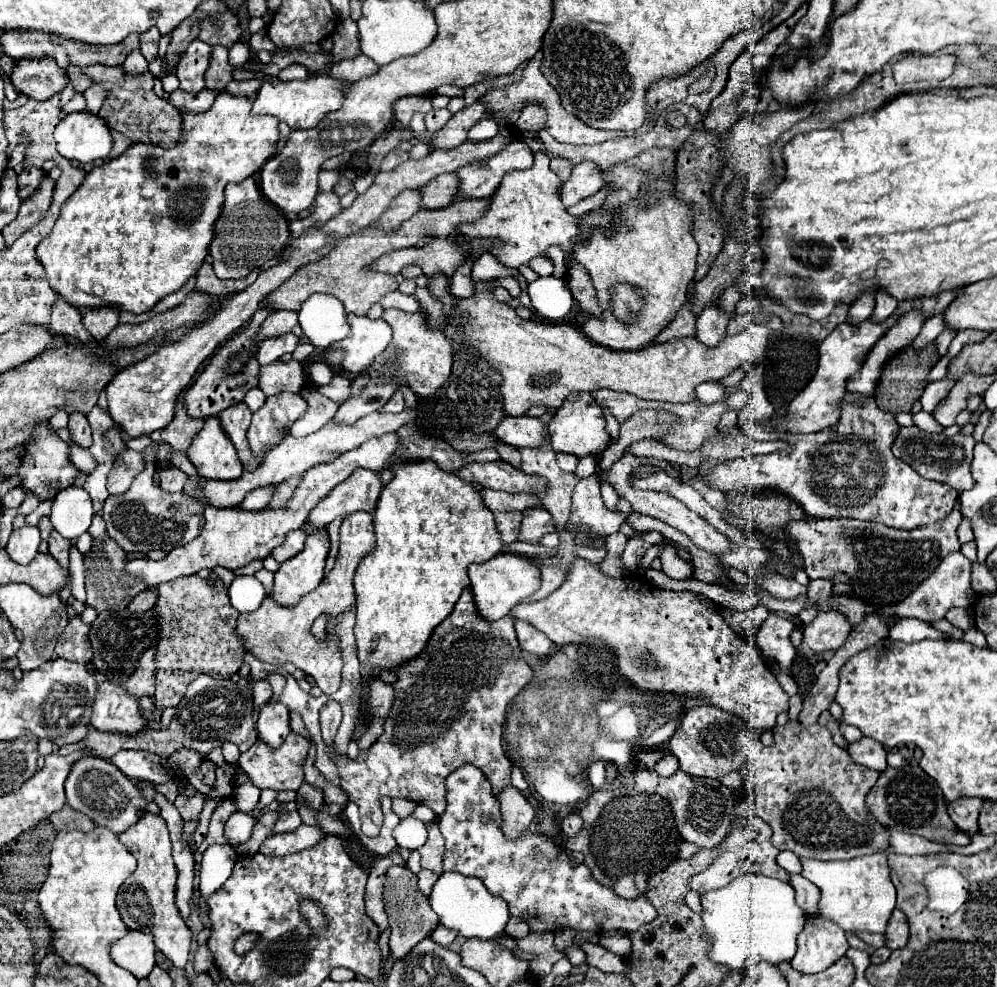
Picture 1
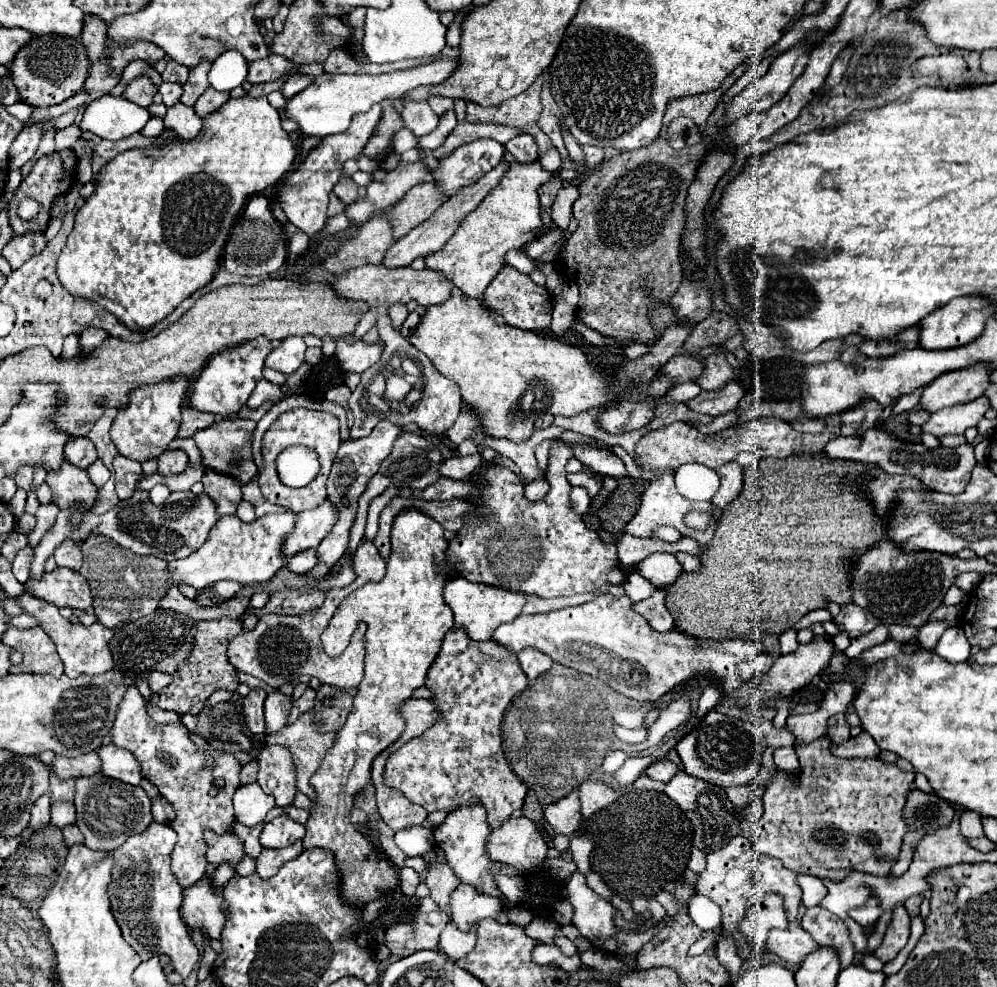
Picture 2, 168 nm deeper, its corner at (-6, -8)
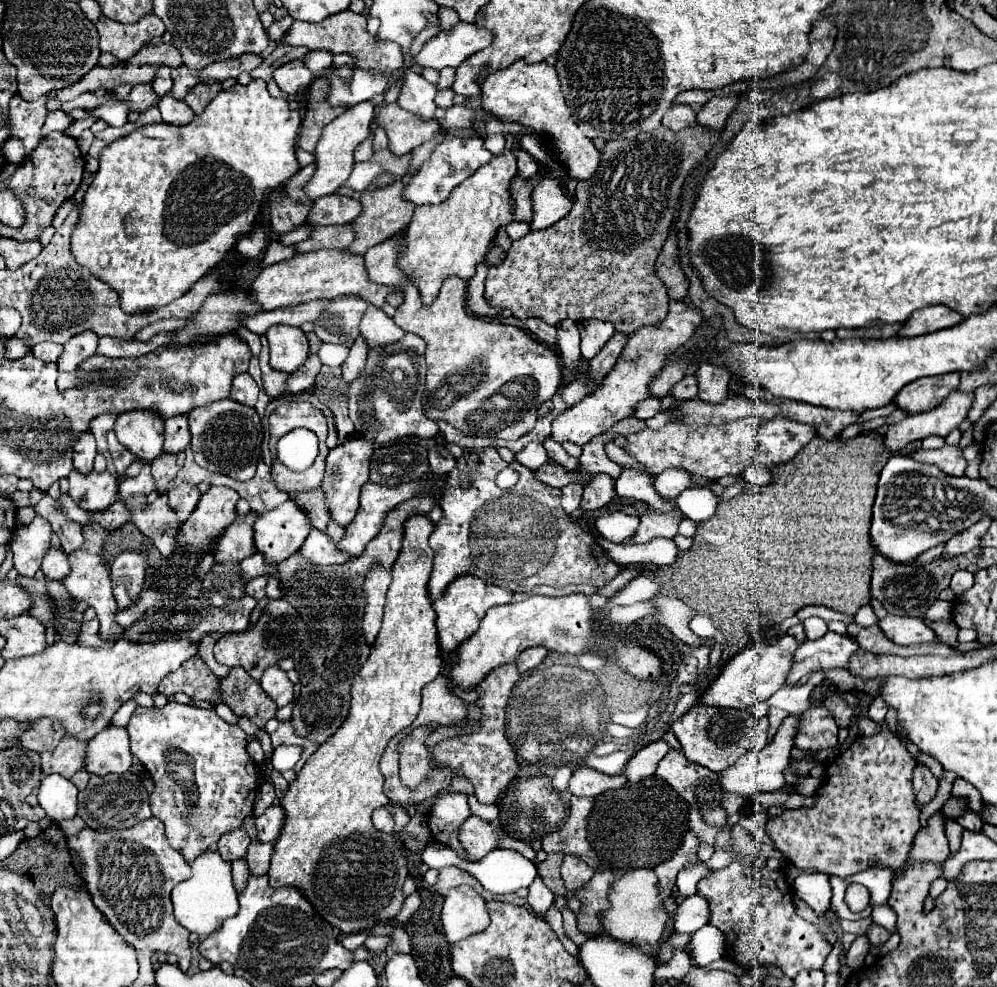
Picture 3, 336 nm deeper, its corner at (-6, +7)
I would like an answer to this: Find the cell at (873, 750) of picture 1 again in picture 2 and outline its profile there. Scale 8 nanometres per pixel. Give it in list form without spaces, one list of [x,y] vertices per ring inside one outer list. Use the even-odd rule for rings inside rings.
[[[865,730],[859,736],[849,738],[847,742],[839,746],[831,742],[831,752],[833,756],[839,756],[839,758],[875,758],[879,756],[879,748],[875,740]]]

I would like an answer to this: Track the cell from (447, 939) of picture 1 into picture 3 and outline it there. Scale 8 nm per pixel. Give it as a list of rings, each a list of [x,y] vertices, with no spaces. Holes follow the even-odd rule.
[[[467,885],[455,887],[447,893],[441,911],[445,939],[457,943],[489,925],[489,913],[485,909],[485,899],[479,897]]]

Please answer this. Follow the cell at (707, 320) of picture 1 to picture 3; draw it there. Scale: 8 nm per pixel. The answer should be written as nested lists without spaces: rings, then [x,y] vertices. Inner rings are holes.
[[[709,361],[699,363],[697,381],[699,381],[699,399],[709,403],[721,403],[727,399],[727,383],[731,371],[725,365],[715,365]]]

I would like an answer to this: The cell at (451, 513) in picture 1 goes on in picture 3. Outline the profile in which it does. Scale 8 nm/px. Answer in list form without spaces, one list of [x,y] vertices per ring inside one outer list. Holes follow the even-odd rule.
[[[413,515],[409,517],[405,523],[403,523],[403,545],[401,545],[401,551],[399,551],[399,557],[395,559],[393,567],[391,567],[391,575],[393,575],[393,583],[389,585],[387,589],[387,601],[385,601],[385,615],[383,615],[383,625],[381,625],[381,631],[379,631],[379,637],[375,639],[375,643],[371,645],[371,653],[369,653],[369,659],[365,661],[365,665],[361,667],[361,671],[357,673],[353,685],[351,685],[351,709],[349,709],[349,715],[345,719],[345,723],[333,733],[333,737],[329,737],[325,743],[319,745],[319,749],[307,759],[305,767],[301,769],[301,773],[297,773],[297,779],[289,783],[289,789],[285,793],[285,797],[281,799],[281,805],[287,813],[287,823],[275,843],[275,853],[271,857],[271,869],[269,869],[269,883],[273,887],[283,887],[283,885],[297,885],[305,897],[309,897],[309,901],[313,901],[313,907],[317,911],[321,911],[321,917],[325,917],[333,927],[339,927],[343,933],[357,933],[357,931],[369,931],[377,921],[383,921],[383,919],[393,919],[395,913],[401,909],[401,903],[403,903],[403,893],[401,893],[401,887],[403,887],[403,881],[407,879],[409,871],[407,871],[407,859],[403,857],[401,853],[401,847],[399,847],[399,839],[395,835],[389,835],[389,833],[381,833],[373,827],[373,821],[371,821],[371,813],[375,807],[383,807],[383,805],[389,805],[389,799],[385,797],[383,793],[383,775],[379,771],[379,759],[389,743],[389,739],[393,735],[397,735],[401,729],[409,727],[415,717],[419,715],[419,705],[421,705],[421,689],[423,685],[435,681],[439,675],[441,675],[441,669],[443,669],[443,653],[439,649],[439,641],[437,641],[437,613],[433,609],[433,601],[429,597],[429,591],[427,591],[427,583],[429,583],[429,577],[431,577],[431,565],[433,565],[433,551],[429,549],[429,537],[433,533],[433,521],[427,517],[427,515]]]

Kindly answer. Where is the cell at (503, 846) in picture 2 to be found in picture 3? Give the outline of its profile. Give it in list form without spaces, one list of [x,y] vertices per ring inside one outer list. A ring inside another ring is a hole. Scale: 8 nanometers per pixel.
[[[471,815],[465,825],[461,825],[459,841],[467,851],[467,859],[479,861],[483,859],[491,849],[497,847],[497,841],[503,839],[507,831],[495,823],[483,821],[477,815]]]

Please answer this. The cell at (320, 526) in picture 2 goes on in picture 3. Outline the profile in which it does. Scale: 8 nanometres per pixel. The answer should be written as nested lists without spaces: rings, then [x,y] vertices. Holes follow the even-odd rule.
[[[293,499],[265,513],[255,523],[255,547],[269,561],[279,563],[299,551],[309,535],[311,517]]]

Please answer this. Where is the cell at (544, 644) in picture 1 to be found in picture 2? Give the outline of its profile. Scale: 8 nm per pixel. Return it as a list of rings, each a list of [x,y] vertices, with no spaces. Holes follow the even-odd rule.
[[[533,648],[521,650],[517,658],[519,658],[519,666],[523,668],[523,672],[525,672],[525,676],[527,676],[529,680],[533,680],[533,678],[537,678],[539,674],[547,672],[547,670],[551,668],[551,664],[553,664],[553,660],[551,660],[549,656],[545,656],[545,654],[539,652],[539,650],[533,650]]]

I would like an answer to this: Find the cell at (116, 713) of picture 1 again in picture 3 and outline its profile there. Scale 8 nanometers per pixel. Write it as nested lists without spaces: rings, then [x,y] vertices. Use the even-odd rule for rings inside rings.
[[[169,701],[165,707],[137,707],[127,725],[131,737],[131,753],[151,773],[155,781],[155,793],[151,795],[151,811],[165,823],[165,835],[169,845],[179,851],[185,861],[201,855],[219,837],[231,829],[239,829],[243,819],[253,811],[253,799],[257,793],[257,765],[247,755],[247,735],[239,725],[225,723],[213,709],[199,709]]]

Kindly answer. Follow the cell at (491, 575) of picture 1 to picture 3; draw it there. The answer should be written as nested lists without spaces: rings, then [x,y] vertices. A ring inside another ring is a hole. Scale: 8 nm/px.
[[[459,575],[457,581],[451,581],[445,589],[445,593],[433,601],[433,609],[437,613],[437,635],[439,635],[439,647],[447,653],[455,651],[459,641],[469,639],[477,629],[481,619],[485,617],[489,607],[505,605],[513,601],[513,593],[507,589],[501,589],[497,585],[487,583],[481,577],[475,575]]]

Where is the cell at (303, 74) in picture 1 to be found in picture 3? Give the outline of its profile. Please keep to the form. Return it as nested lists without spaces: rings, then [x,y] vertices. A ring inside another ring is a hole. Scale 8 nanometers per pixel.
[[[289,61],[281,65],[273,79],[277,81],[279,89],[289,95],[301,95],[313,81],[313,73],[305,67],[303,61]]]

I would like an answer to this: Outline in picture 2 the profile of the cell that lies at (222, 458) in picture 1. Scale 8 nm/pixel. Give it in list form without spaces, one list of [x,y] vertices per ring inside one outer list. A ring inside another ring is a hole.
[[[205,470],[203,486],[209,498],[217,504],[217,516],[233,516],[241,502],[241,484],[231,476]]]

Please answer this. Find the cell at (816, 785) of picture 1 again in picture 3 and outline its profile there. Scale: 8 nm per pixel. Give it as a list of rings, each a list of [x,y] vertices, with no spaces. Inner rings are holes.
[[[883,729],[881,733],[877,735],[871,735],[871,737],[857,737],[851,747],[843,753],[839,753],[833,761],[827,761],[825,763],[825,775],[823,775],[823,783],[821,787],[817,789],[817,795],[815,795],[815,805],[813,807],[801,807],[801,809],[787,809],[783,811],[781,815],[777,817],[769,817],[767,819],[767,835],[769,839],[773,841],[773,845],[785,853],[785,857],[797,867],[797,869],[803,869],[803,871],[821,871],[821,873],[827,873],[827,875],[837,875],[837,877],[851,877],[867,867],[889,867],[893,871],[897,871],[905,859],[907,859],[907,853],[911,849],[911,843],[913,843],[913,837],[915,833],[919,831],[921,823],[919,823],[919,809],[915,807],[915,795],[913,795],[913,789],[911,789],[911,771],[915,767],[915,761],[909,757],[907,749],[903,747],[903,743],[887,729]]]

